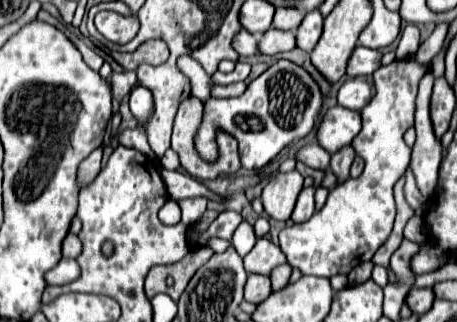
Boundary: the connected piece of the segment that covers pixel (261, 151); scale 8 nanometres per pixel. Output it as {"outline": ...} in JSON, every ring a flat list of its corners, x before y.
{"outline":[[278,60,264,74,252,80,242,96,206,100,206,116,202,128,196,134,196,150,206,160,214,160,218,154,214,132,218,128,226,130,234,138,238,138,242,166,258,172,270,160,274,160,274,156,278,156,288,144,298,138,306,138,314,130,322,102,324,94,318,82,302,66,290,60]]}

